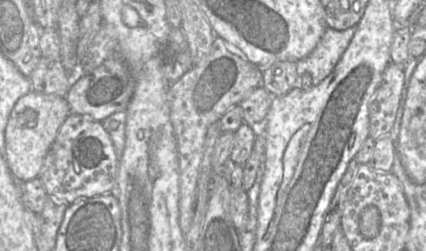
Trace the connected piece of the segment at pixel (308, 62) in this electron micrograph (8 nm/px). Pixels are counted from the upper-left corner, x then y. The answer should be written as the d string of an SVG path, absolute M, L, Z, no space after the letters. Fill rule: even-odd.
M356 26L345 30L327 27L314 50L307 57L296 62L298 75L309 73L313 86L319 85L333 71L355 31Z

